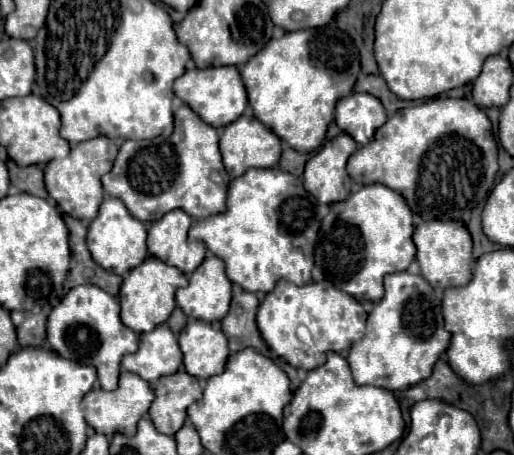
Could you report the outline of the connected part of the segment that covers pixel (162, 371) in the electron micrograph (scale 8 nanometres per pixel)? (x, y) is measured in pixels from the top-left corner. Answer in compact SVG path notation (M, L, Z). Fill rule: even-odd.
M166 323L150 333L142 333L138 351L124 355L122 359L122 367L130 373L140 375L144 381L156 381L158 377L174 375L180 365L180 347Z

